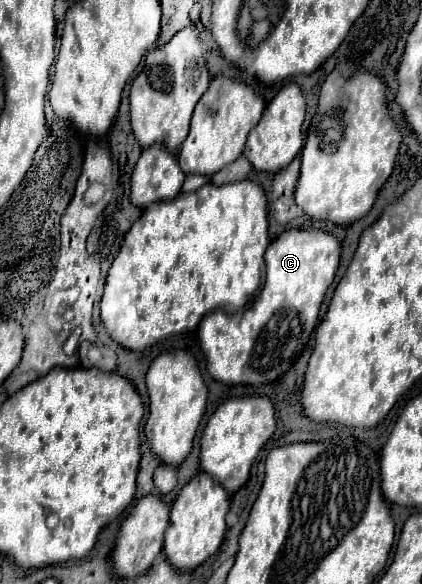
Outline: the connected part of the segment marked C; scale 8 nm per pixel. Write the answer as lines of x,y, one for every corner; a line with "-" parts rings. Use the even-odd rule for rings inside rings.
292,228
280,234
266,250
266,280
260,294
240,312
228,314
222,310
208,312
198,326
198,340
206,354
206,368
212,378
224,384
268,384
280,378
302,354
310,334
314,332
320,304
340,264
340,242
330,232

